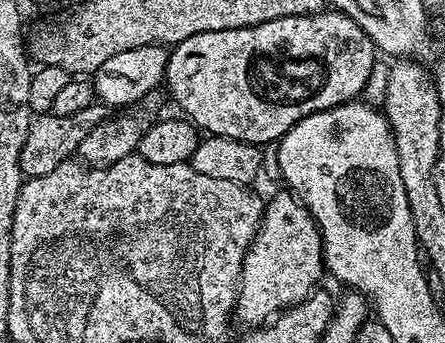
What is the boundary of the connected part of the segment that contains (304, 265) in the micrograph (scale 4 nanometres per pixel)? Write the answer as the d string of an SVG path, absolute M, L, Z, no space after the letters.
M281 191L271 201L265 202L262 221L258 225L256 235L244 255L242 279L238 282L238 301L234 305L233 316L242 327L262 327L266 322L277 317L284 309L291 309L310 293L319 288L318 280L324 277L322 260L322 233L318 229L314 217L295 194Z

